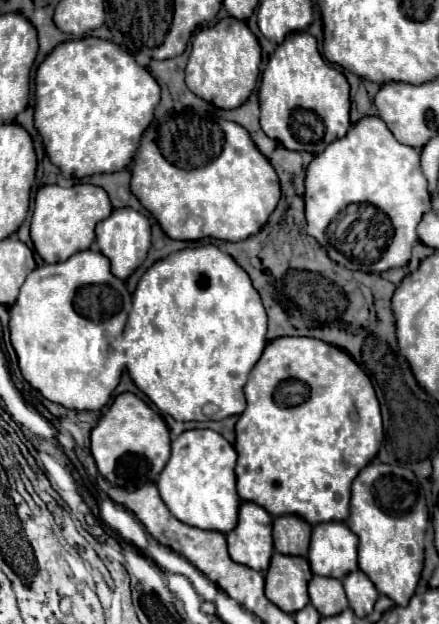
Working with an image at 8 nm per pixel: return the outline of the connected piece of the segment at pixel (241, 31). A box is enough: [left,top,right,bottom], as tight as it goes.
[186,17,260,109]

